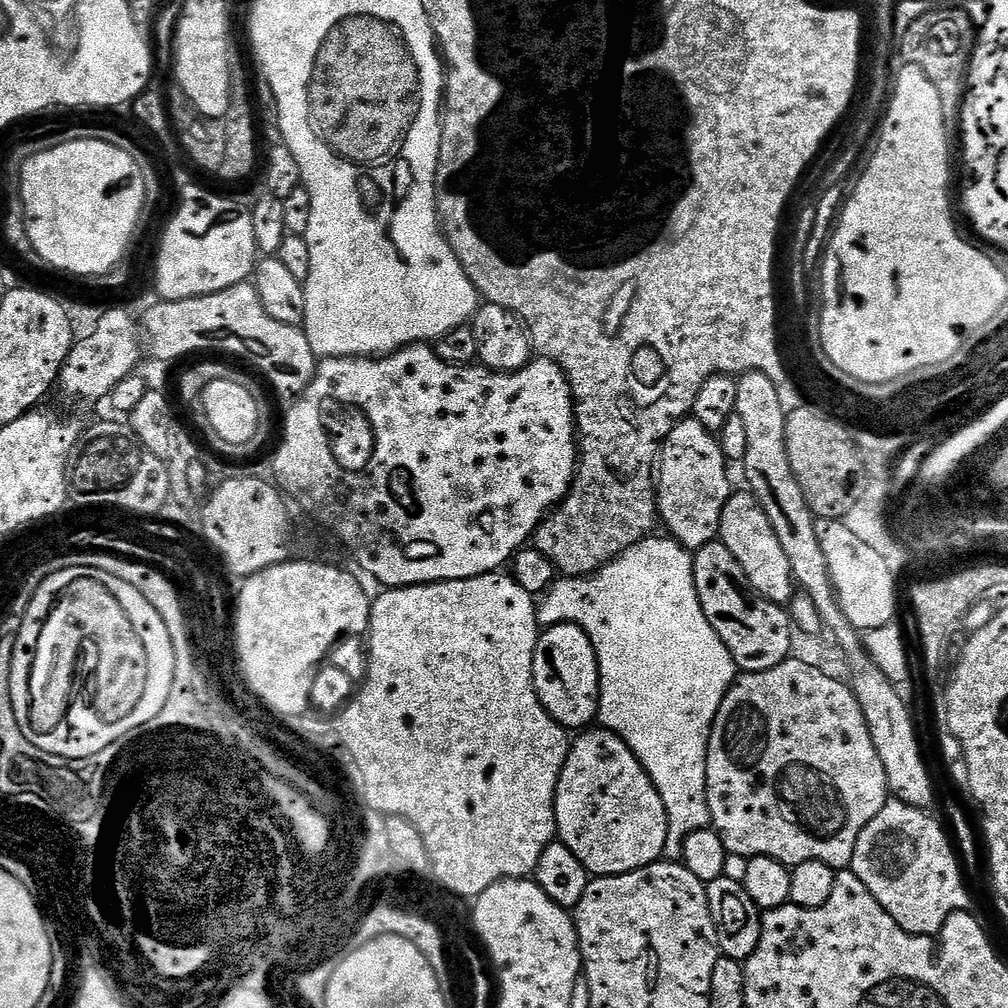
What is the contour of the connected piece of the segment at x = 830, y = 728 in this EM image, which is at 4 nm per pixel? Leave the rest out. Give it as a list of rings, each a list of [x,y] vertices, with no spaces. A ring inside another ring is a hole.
[[[793,658],[782,661],[770,670],[745,672],[737,675],[732,689],[726,694],[726,698],[714,718],[714,726],[708,743],[706,790],[712,815],[711,827],[720,835],[725,850],[733,857],[769,856],[789,866],[795,866],[802,862],[826,862],[826,866],[837,870],[849,867],[854,858],[855,843],[858,842],[859,834],[882,810],[884,803],[890,797],[882,758],[878,758],[878,750],[874,750],[874,742],[870,738],[868,723],[862,714],[862,706],[858,706],[856,695],[852,693],[851,687],[845,682],[828,678],[814,667],[806,666],[805,663]]]

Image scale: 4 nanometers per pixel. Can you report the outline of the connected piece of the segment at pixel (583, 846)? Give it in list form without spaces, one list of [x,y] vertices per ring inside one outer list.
[[[596,726],[581,731],[577,736],[580,737],[571,741],[556,787],[556,830],[559,843],[565,844],[593,877],[617,876],[657,863],[664,856],[668,819],[666,806],[662,806],[662,798],[654,782],[650,782],[646,770],[630,746],[626,746],[622,738],[607,728]]]

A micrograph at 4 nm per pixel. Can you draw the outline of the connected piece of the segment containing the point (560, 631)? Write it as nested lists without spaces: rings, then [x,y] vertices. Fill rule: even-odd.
[[[553,624],[541,631],[534,650],[534,682],[542,706],[566,730],[587,729],[597,719],[600,667],[590,638],[578,625]]]

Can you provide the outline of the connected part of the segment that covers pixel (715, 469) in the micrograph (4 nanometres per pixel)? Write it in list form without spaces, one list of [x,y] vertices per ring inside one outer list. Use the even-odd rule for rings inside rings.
[[[685,418],[672,427],[672,433],[663,445],[658,456],[658,483],[656,484],[656,507],[659,519],[668,527],[667,535],[677,540],[682,547],[695,550],[713,543],[720,535],[722,510],[731,498],[734,485],[728,481],[729,461],[725,460],[720,449],[720,441],[711,432],[707,432],[695,418]]]

